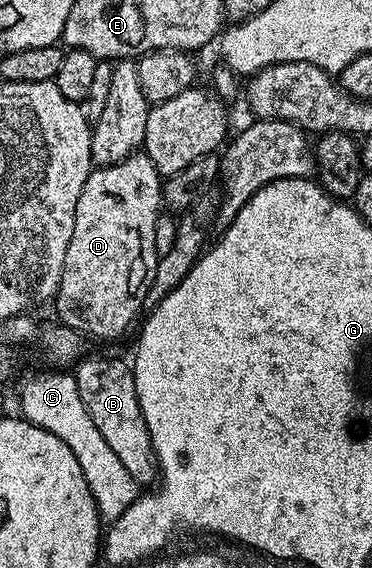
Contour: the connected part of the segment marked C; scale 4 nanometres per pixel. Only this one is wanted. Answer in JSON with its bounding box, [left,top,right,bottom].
[19,370,141,522]

